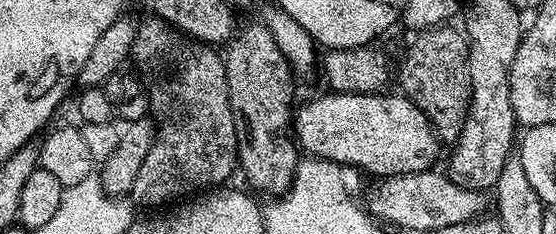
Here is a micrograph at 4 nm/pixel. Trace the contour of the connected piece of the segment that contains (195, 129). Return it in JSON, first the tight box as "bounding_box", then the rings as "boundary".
{"bounding_box":[130,20,237,207],"boundary":[[[149,20],[139,22],[136,38],[132,44],[131,56],[137,57],[140,61],[152,61],[155,57],[160,61],[166,60],[167,57],[172,60],[172,66],[168,69],[168,77],[162,78],[160,86],[156,89],[168,114],[165,115],[164,122],[159,122],[156,141],[150,147],[150,155],[146,155],[146,159],[142,159],[142,168],[138,170],[138,175],[134,179],[130,197],[137,206],[140,204],[164,207],[177,199],[187,198],[197,191],[208,191],[213,187],[223,186],[227,182],[224,180],[232,172],[237,172],[237,145],[235,121],[232,118],[232,109],[228,102],[224,57],[219,52],[216,54],[217,50],[211,44],[193,43],[191,40],[185,39],[167,21]]]}

